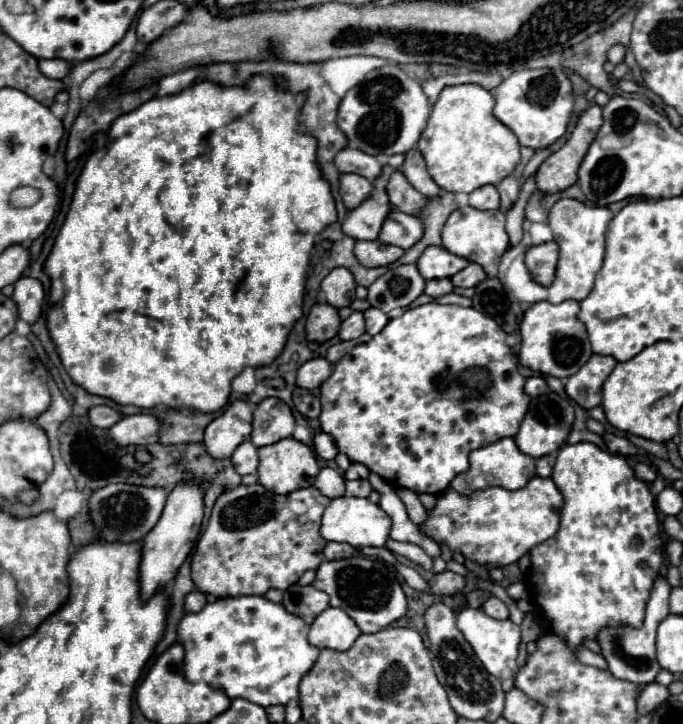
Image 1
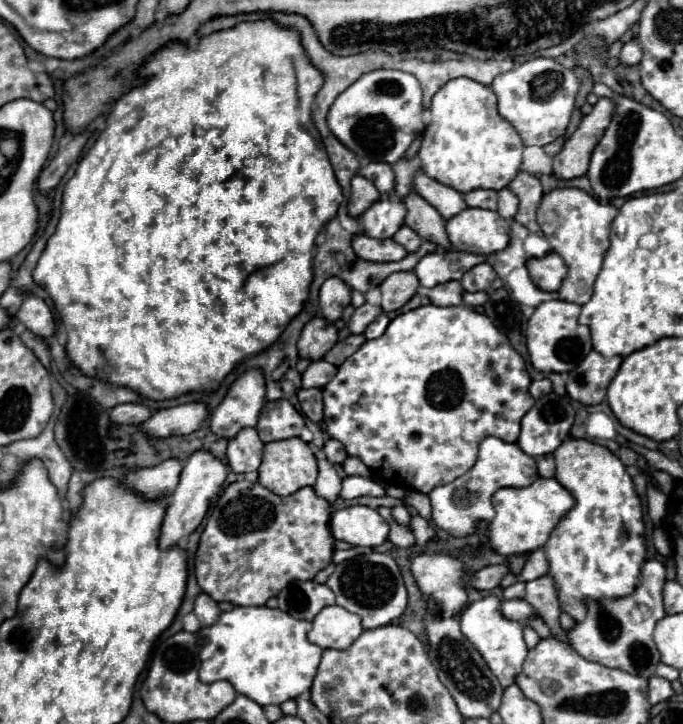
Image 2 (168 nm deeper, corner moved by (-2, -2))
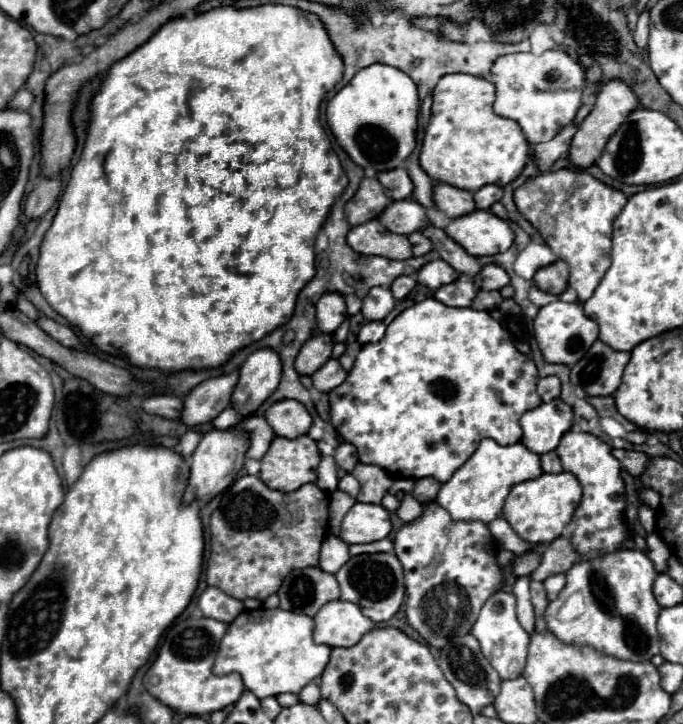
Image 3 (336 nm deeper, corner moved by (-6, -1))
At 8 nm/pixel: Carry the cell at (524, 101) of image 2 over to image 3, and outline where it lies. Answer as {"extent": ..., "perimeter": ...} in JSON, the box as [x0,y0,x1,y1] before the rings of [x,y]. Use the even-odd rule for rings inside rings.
{"extent":[491,49,585,143],"perimeter":[[[549,49],[541,55],[513,53],[499,57],[491,69],[491,77],[497,87],[493,111],[517,121],[529,143],[551,141],[565,125],[573,123],[581,107],[585,73],[583,67],[563,51]]]}

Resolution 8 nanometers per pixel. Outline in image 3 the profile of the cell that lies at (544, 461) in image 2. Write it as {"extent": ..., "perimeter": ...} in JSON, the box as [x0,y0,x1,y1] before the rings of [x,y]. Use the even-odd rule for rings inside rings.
{"extent":[541,451,563,473],"perimeter":[[[555,451],[541,455],[541,467],[543,467],[545,473],[561,473],[563,471],[561,469],[561,461],[559,461],[559,457],[557,457]]]}

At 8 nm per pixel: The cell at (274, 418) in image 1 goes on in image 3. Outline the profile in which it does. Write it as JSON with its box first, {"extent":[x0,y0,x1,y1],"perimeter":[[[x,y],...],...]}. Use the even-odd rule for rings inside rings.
{"extent":[263,401,311,439],"perimeter":[[[277,401],[263,413],[263,417],[275,435],[289,439],[305,435],[311,427],[311,415],[299,401]]]}

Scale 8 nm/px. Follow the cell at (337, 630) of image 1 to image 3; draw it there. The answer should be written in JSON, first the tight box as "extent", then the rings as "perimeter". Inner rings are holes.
{"extent":[315,601,373,647],"perimeter":[[[329,601],[315,615],[315,643],[329,647],[353,647],[359,639],[373,629],[373,621],[367,619],[355,603]]]}

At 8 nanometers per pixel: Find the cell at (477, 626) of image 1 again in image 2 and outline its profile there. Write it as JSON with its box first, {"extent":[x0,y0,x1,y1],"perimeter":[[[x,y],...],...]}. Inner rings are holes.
{"extent":[459,596,527,688],"perimeter":[[[487,596],[479,602],[473,602],[465,608],[465,612],[459,616],[461,632],[469,638],[469,642],[479,650],[491,672],[497,676],[503,688],[511,686],[521,672],[521,664],[527,656],[527,646],[523,640],[523,624],[507,620],[501,614],[501,600],[497,596]]]}

